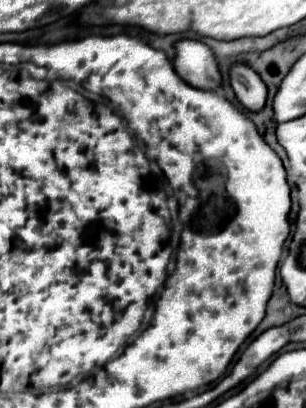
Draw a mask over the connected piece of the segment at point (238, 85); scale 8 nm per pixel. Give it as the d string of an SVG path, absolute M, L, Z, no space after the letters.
M234 62L230 66L230 86L238 98L238 102L248 108L250 112L258 112L266 104L266 84L254 72L248 64L244 62Z

